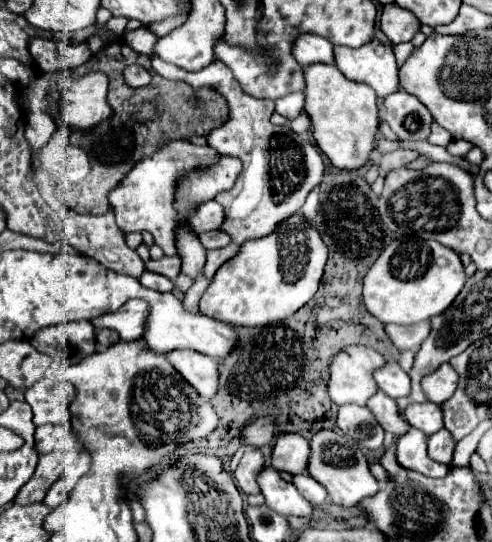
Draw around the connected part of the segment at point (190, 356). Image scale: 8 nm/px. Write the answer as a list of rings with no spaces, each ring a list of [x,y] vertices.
[[[176,349],[172,353],[166,353],[168,361],[172,367],[184,377],[188,385],[196,389],[198,395],[212,399],[216,395],[216,381],[218,381],[218,365],[212,357],[196,353],[196,351],[186,351],[186,349]]]

